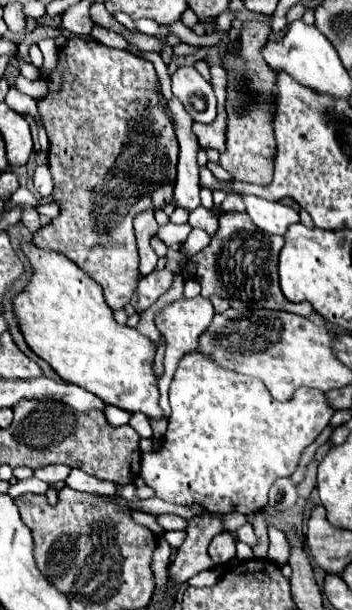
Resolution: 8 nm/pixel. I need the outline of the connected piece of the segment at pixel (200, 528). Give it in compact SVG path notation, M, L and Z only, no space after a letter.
M203 512L201 516L193 516L187 520L187 538L177 548L177 554L169 566L169 582L177 582L175 594L181 584L185 584L191 576L201 570L215 566L207 554L207 546L213 536L223 532L221 516Z

